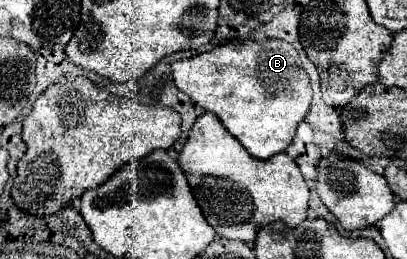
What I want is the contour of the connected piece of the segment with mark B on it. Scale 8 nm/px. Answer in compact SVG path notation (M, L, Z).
M268 38L262 42L228 40L224 44L218 44L210 52L202 52L174 62L172 76L176 86L184 90L194 100L194 104L198 104L202 110L214 112L220 118L220 122L226 126L226 130L232 132L254 158L260 160L266 160L288 148L288 144L294 138L296 126L306 118L312 100L310 78L302 68L300 54L292 44L278 38Z

